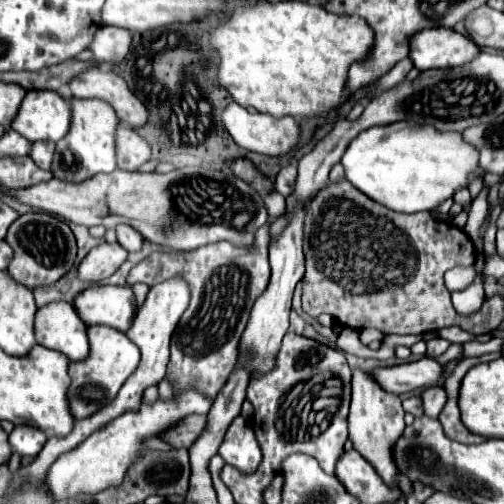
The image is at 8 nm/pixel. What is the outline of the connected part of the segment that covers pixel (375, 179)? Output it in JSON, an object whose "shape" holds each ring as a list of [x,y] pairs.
{"shape":[[[397,121],[385,127],[379,125],[359,133],[347,147],[341,163],[345,167],[345,179],[349,179],[359,191],[363,191],[373,201],[399,213],[433,211],[443,201],[451,199],[459,189],[469,187],[471,177],[483,179],[487,173],[479,165],[479,151],[471,143],[467,143],[461,133],[439,131],[433,125],[413,125],[409,121]]]}

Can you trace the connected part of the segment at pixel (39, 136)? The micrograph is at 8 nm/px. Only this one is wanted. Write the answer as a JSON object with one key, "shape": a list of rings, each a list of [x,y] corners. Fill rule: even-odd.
{"shape":[[[31,89],[21,101],[11,129],[29,141],[59,141],[69,131],[71,105],[55,91]]]}

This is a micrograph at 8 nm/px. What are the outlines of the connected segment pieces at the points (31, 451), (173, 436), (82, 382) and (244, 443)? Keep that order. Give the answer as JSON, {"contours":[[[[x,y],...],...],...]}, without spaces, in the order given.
{"contours":[[[[17,425],[9,435],[9,443],[13,451],[29,457],[35,457],[43,449],[45,441],[47,441],[47,433],[31,425]]],[[[191,413],[183,419],[179,419],[171,429],[165,431],[165,437],[161,437],[171,447],[191,447],[191,443],[199,437],[199,433],[205,429],[205,415]]],[[[93,325],[87,329],[89,337],[89,355],[83,361],[69,363],[69,411],[75,419],[85,419],[93,415],[97,409],[109,405],[117,395],[119,387],[125,379],[137,369],[139,349],[133,345],[125,333],[109,327],[109,325]]],[[[243,417],[233,419],[219,447],[219,455],[227,455],[227,463],[239,467],[245,473],[251,473],[251,469],[257,469],[261,463],[261,449],[257,445],[255,433]]]]}

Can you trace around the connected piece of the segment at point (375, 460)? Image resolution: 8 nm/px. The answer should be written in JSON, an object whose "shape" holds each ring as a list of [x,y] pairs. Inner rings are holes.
{"shape":[[[353,371],[353,395],[351,395],[351,409],[349,409],[349,441],[353,449],[359,451],[381,475],[385,485],[397,487],[397,465],[393,459],[393,447],[405,429],[403,421],[403,407],[401,399],[393,393],[385,393],[375,381],[369,377],[367,371]]]}

